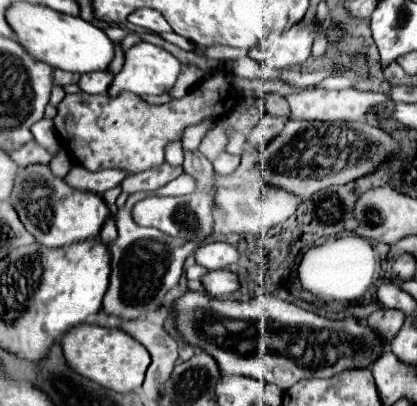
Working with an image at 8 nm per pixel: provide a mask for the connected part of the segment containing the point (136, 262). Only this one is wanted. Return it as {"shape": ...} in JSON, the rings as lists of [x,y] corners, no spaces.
{"shape":[[[136,193],[128,197],[126,205],[116,213],[118,239],[108,247],[110,249],[110,287],[104,295],[102,311],[106,315],[118,317],[122,321],[144,319],[150,311],[156,311],[164,305],[166,293],[178,285],[182,277],[182,267],[186,257],[194,251],[196,245],[188,245],[188,241],[176,241],[166,233],[160,233],[152,227],[140,227],[132,219],[132,207],[142,201],[146,193]]]}

